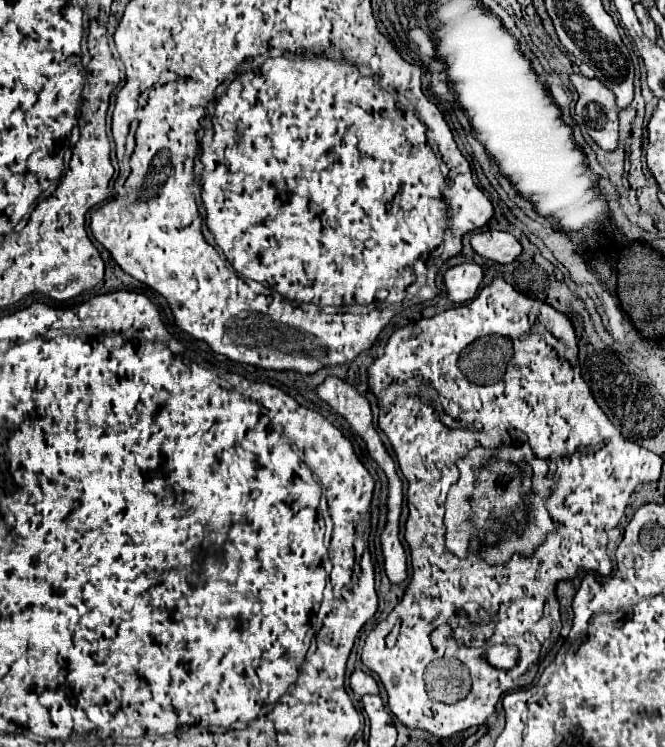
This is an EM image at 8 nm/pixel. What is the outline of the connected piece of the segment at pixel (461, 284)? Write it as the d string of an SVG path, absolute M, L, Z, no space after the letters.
M470 262L450 268L444 274L444 284L448 288L448 298L452 302L468 302L478 294L480 282L484 278L484 268Z

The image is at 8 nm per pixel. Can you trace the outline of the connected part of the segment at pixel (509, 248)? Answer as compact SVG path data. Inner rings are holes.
M484 230L476 232L470 238L470 244L476 254L494 260L498 264L510 264L522 254L520 242L508 234L508 232L498 232L498 230Z

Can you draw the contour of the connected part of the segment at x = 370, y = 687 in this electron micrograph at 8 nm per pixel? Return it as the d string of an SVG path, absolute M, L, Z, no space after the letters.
M354 670L354 674L350 676L350 686L360 696L364 696L364 694L378 694L380 692L378 690L378 682L370 674L366 674L364 670Z

